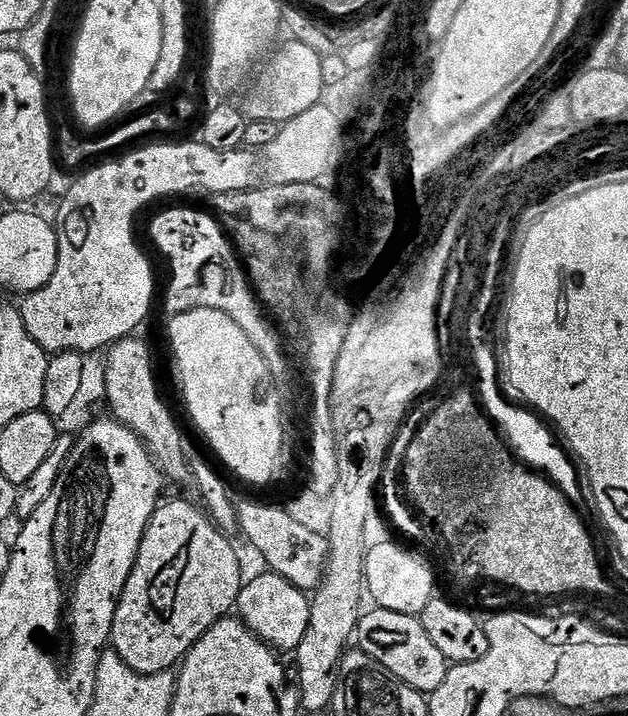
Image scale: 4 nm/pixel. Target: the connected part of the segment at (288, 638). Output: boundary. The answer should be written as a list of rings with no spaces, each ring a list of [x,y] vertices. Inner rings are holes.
[[[269,570],[263,572],[261,576],[254,577],[249,584],[247,581],[241,587],[236,599],[235,611],[238,613],[239,619],[244,621],[244,625],[263,644],[280,654],[295,653],[310,624],[312,601],[309,593],[292,585],[290,581],[276,572]]]

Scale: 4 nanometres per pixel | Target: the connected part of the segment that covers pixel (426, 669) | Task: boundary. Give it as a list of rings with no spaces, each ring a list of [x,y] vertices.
[[[373,607],[372,612],[365,611],[357,622],[354,640],[359,651],[364,652],[374,662],[378,662],[394,678],[401,680],[406,686],[410,686],[415,692],[431,694],[446,682],[446,674],[450,662],[430,642],[430,634],[421,626],[419,619],[406,614],[398,614],[394,610]]]

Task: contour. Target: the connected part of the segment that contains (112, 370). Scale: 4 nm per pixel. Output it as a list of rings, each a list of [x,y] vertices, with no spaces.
[[[137,338],[120,340],[107,349],[108,365],[104,368],[104,392],[108,395],[111,415],[127,426],[148,448],[164,475],[165,481],[181,486],[191,485],[192,466],[189,453],[184,453],[184,436],[170,409],[160,397],[156,372],[152,369],[152,352]]]

